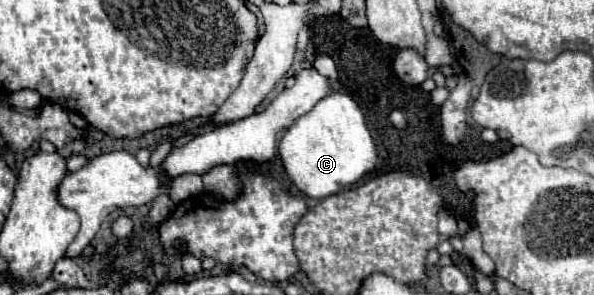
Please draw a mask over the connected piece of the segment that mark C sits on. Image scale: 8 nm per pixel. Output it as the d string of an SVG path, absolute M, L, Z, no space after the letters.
M340 91L324 97L312 111L296 119L280 139L278 153L290 181L310 199L324 199L358 183L375 169L378 157L360 103Z

